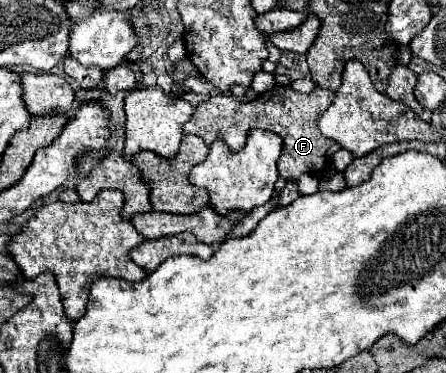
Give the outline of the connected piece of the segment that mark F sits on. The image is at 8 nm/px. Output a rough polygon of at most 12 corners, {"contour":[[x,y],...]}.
{"contour":[[275,85],[255,101],[221,93],[183,133],[233,153],[249,129],[283,139],[279,177],[331,171],[319,131],[333,91]]}

